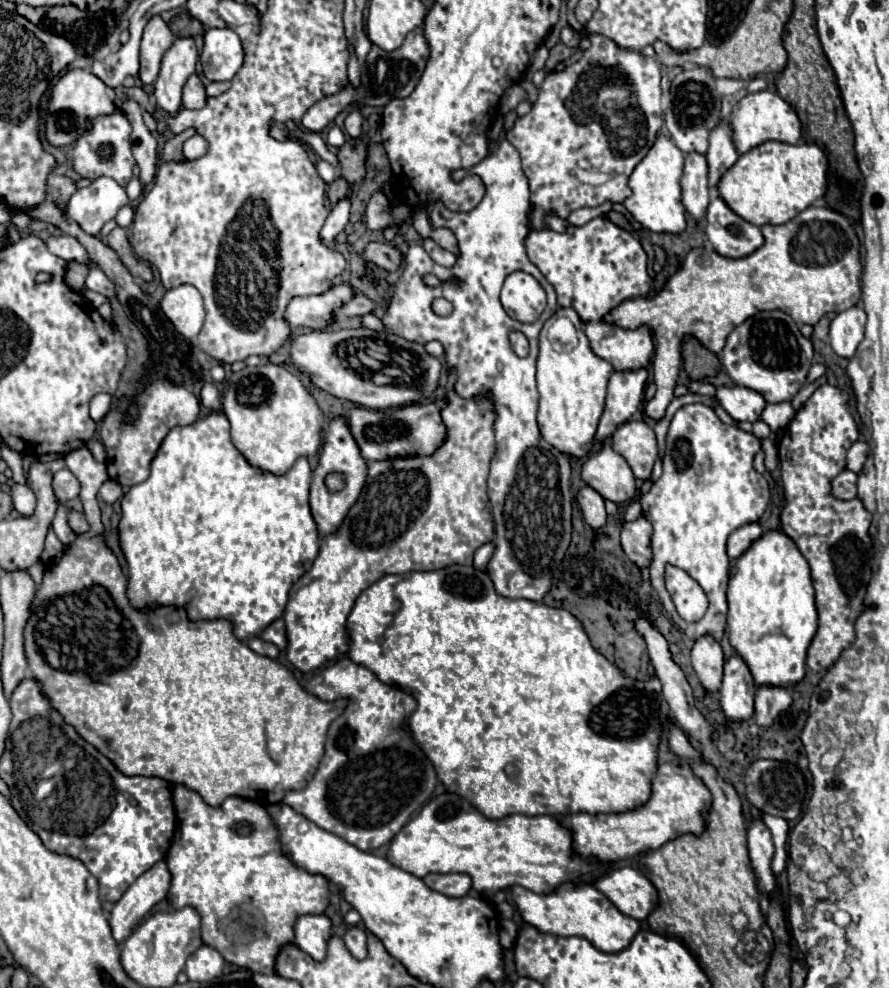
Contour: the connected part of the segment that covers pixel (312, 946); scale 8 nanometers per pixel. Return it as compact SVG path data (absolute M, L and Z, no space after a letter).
M306 914L296 920L294 944L312 956L316 962L326 958L326 946L330 940L330 918L326 914Z

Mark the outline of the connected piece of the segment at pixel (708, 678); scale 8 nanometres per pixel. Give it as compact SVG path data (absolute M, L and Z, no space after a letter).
M708 634L694 640L690 658L700 684L706 690L718 690L722 680L722 666L724 666L724 654L718 640Z

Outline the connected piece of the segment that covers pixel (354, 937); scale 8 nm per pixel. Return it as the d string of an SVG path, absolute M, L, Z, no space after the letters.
M352 926L344 934L344 944L352 952L352 956L356 956L358 960L362 960L366 956L366 930L358 928L358 926Z

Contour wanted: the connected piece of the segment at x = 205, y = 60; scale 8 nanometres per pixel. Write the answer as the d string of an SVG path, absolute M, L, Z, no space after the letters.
M208 28L204 34L204 50L200 62L208 80L232 80L240 70L244 50L232 28Z

